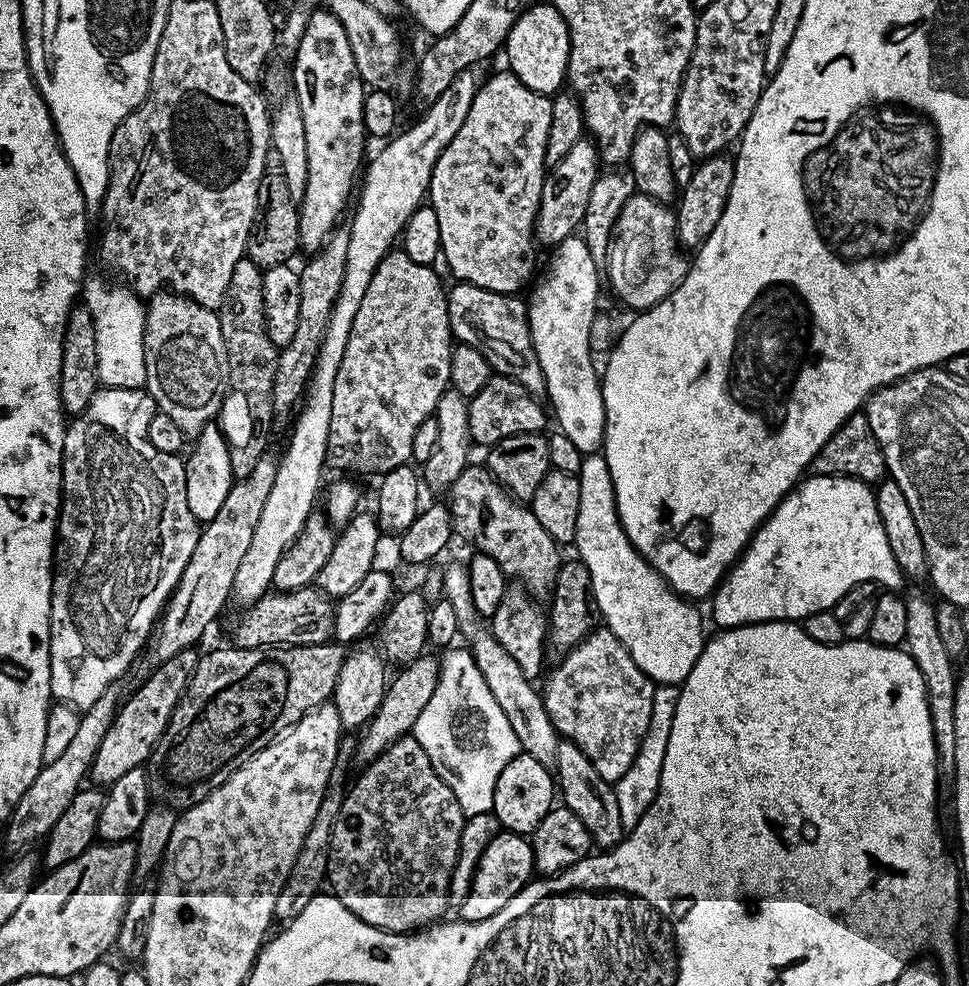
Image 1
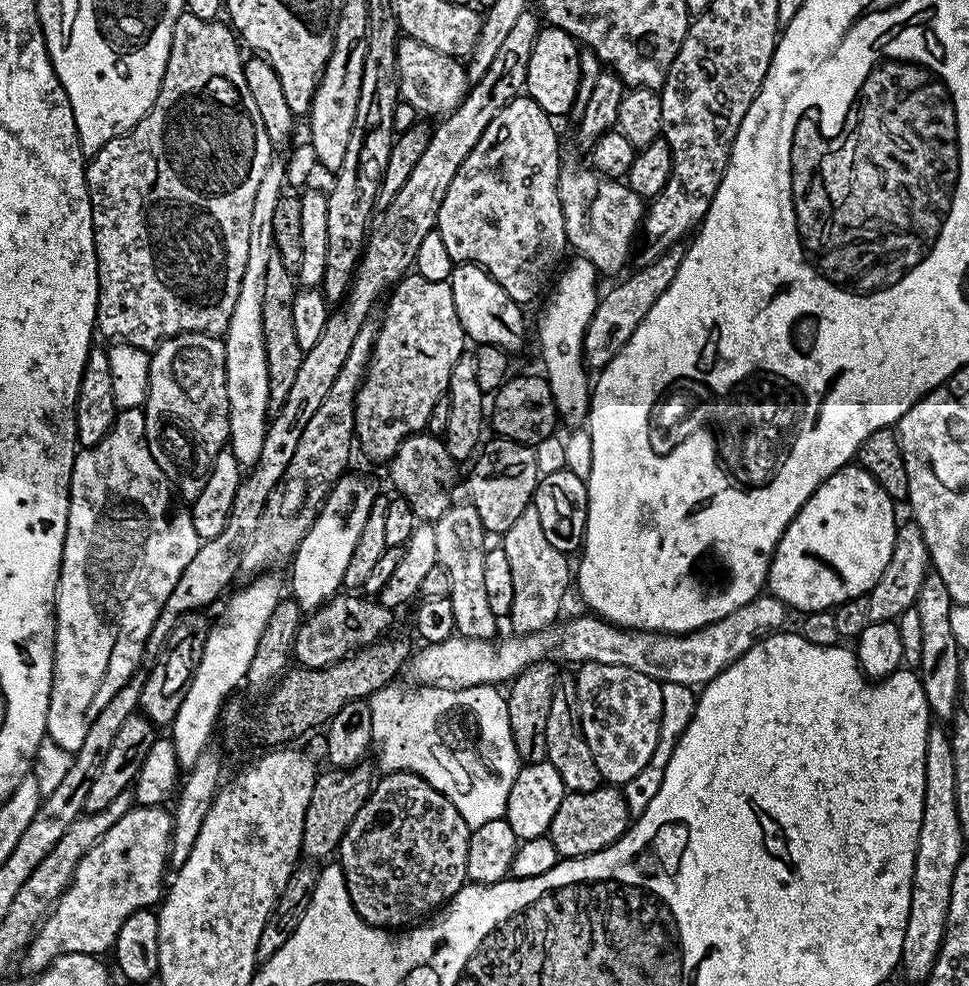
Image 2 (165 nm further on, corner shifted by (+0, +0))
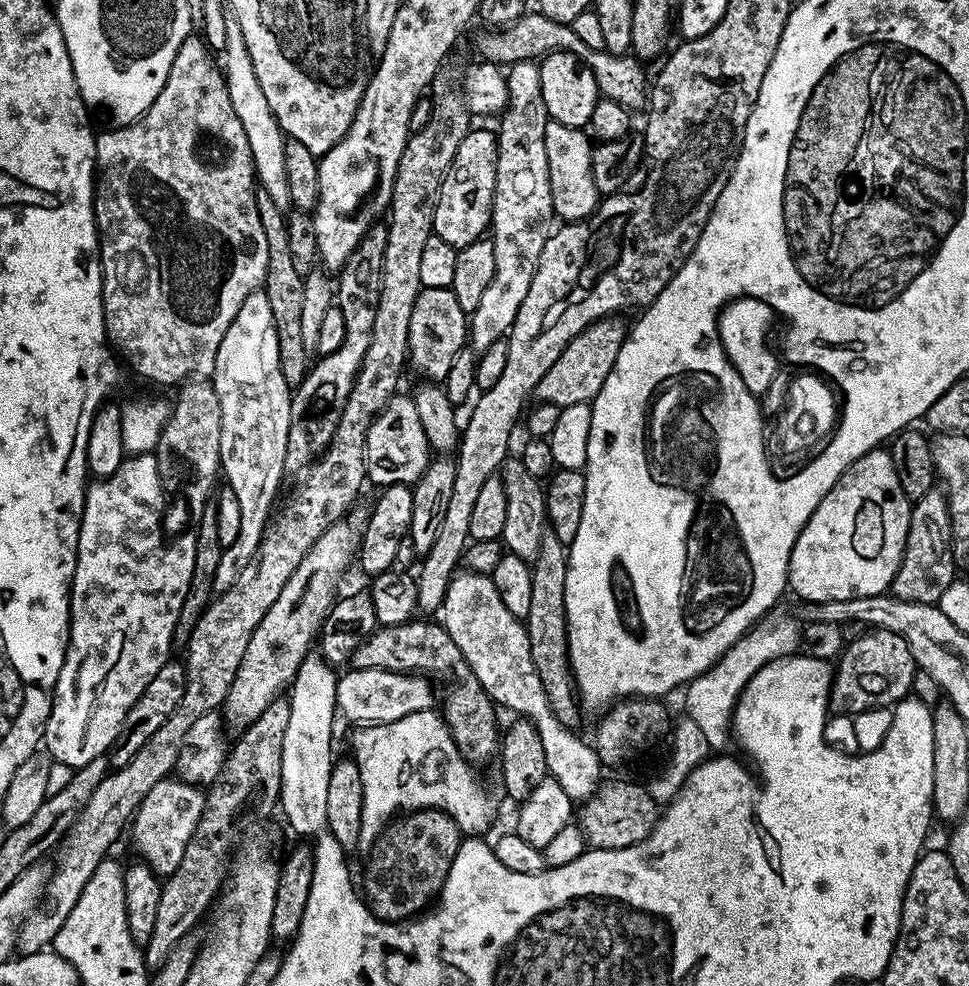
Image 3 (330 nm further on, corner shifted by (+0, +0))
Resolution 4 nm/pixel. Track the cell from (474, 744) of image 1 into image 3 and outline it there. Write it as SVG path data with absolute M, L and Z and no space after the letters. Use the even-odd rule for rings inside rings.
M439 711L415 712L394 722L360 726L355 731L351 755L362 774L362 837L365 841L375 841L389 821L405 810L435 808L456 814L460 800L476 800L476 828L480 831L477 833L484 834L491 826L496 804L491 794L472 780L473 769L458 750Z

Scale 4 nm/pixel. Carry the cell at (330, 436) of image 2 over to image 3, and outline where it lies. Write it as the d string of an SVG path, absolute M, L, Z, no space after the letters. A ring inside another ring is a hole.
M437 75L430 92L430 122L426 122L420 132L409 135L406 150L402 150L402 158L398 162L392 202L386 216L386 258L382 262L382 294L378 298L374 334L370 334L370 350L366 350L366 358L362 358L362 366L350 390L350 398L346 398L346 406L340 415L338 430L334 430L334 438L323 454L308 465L303 477L305 480L293 490L292 497L281 510L280 516L278 512L269 519L268 529L264 531L264 537L256 551L256 559L246 566L246 570L242 570L234 586L219 593L196 619L194 630L188 635L186 643L188 660L186 659L184 674L184 693L178 706L172 711L170 718L166 718L166 722L162 722L162 726L154 730L146 746L142 746L142 750L138 750L138 754L134 754L134 758L126 766L109 771L102 778L98 790L94 790L90 802L86 802L86 806L78 814L74 826L62 841L64 853L61 854L60 861L55 861L52 879L43 899L21 926L15 949L17 953L32 955L43 952L53 943L63 922L77 905L83 887L90 882L95 868L111 853L108 851L111 850L112 843L123 832L125 835L146 794L150 794L150 790L154 790L158 782L169 779L175 773L178 754L182 754L182 746L186 742L186 734L190 734L190 726L194 726L198 718L217 711L223 705L238 674L238 666L242 666L246 646L250 646L250 638L258 622L266 618L266 610L274 606L274 598L282 594L282 586L290 582L290 574L298 570L298 562L306 558L310 546L314 546L314 542L322 538L325 530L357 503L356 495L359 494L360 487L366 484L366 434L380 411L399 389L396 387L400 384L404 364L406 368L409 363L410 314L414 314L414 302L422 287L422 249L426 246L426 238L434 235L432 223L434 210L438 206L438 194L450 170L450 162L454 162L454 154L458 154L458 146L462 146L462 138L466 138L470 131L470 113L461 85L457 77L455 80L452 76L444 75Z

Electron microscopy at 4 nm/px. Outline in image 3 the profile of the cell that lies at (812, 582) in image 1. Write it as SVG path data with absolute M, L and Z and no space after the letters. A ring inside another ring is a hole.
M881 446L862 454L834 482L798 534L788 559L791 591L814 604L887 593L902 562L911 510L891 451Z

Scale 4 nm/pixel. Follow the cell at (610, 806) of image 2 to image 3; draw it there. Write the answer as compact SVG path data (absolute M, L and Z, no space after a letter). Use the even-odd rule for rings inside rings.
M612 780L601 783L590 799L583 801L581 810L578 812L578 823L580 829L584 831L585 841L592 848L629 848L632 844L637 844L645 840L648 835L656 829L656 821L662 815L661 805L656 804L654 798L648 793L647 787L643 783L635 784L632 780Z

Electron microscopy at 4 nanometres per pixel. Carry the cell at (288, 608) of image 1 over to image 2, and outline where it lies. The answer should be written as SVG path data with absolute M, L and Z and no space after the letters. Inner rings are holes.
M337 594L327 604L309 611L301 619L292 647L295 659L305 668L325 668L345 660L353 652L359 652L381 639L392 624L392 616L393 609L382 606L379 599L365 598L360 594Z

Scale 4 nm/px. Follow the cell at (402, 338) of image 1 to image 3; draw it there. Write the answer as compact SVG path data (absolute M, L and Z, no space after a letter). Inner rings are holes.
M421 287L418 298L414 302L414 314L410 314L410 334L408 335L408 358L411 367L421 372L421 377L432 382L442 382L448 377L450 362L466 346L466 337L470 332L470 324L462 306L458 306L458 298L454 298L451 288Z

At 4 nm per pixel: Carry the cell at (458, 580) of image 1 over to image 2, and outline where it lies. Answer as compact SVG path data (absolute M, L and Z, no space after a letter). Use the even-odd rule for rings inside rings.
M467 499L449 503L448 509L434 522L436 525L438 558L437 564L450 574L450 590L447 597L450 606L454 606L454 622L457 633L470 640L495 641L498 618L490 610L484 584L484 564L486 562L486 533L478 510ZM496 636L496 637L495 637Z

